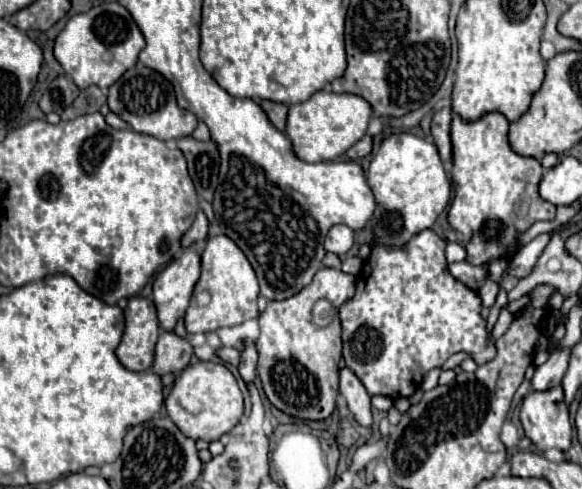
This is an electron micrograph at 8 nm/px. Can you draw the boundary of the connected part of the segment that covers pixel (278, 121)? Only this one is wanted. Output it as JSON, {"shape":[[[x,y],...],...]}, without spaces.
{"shape":[[[261,100],[259,106],[263,108],[263,112],[267,114],[269,122],[277,128],[277,130],[285,130],[285,120],[287,120],[287,106],[279,104],[279,102],[271,102],[271,100]]]}

